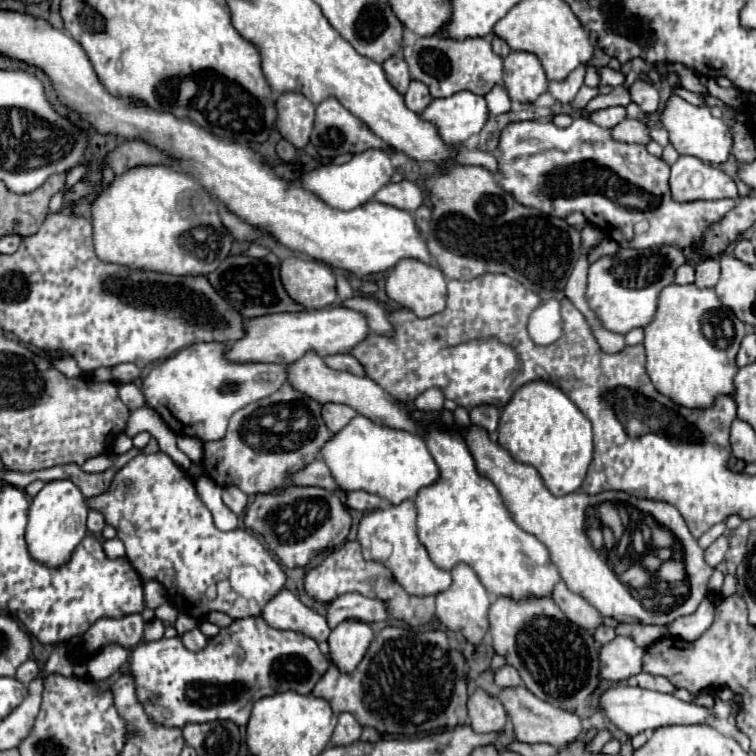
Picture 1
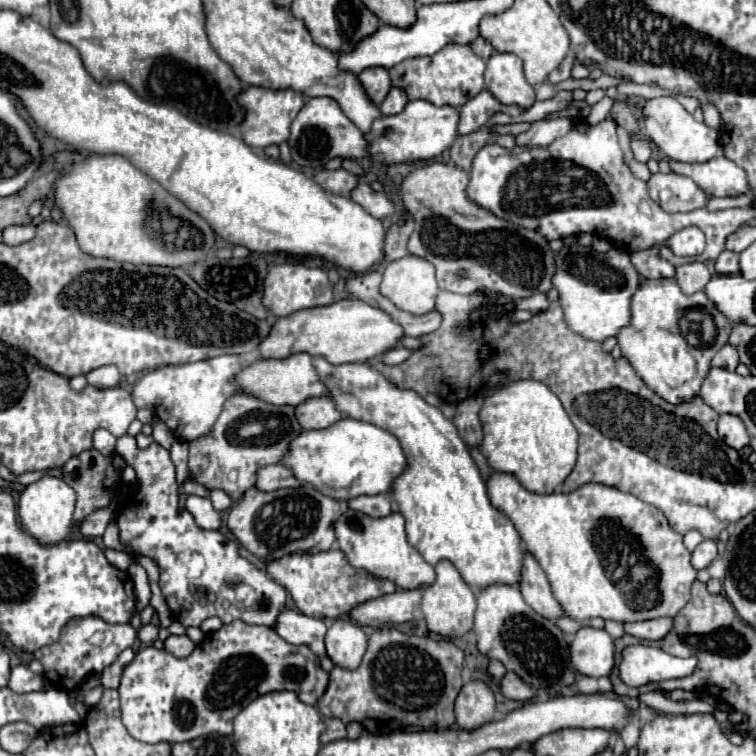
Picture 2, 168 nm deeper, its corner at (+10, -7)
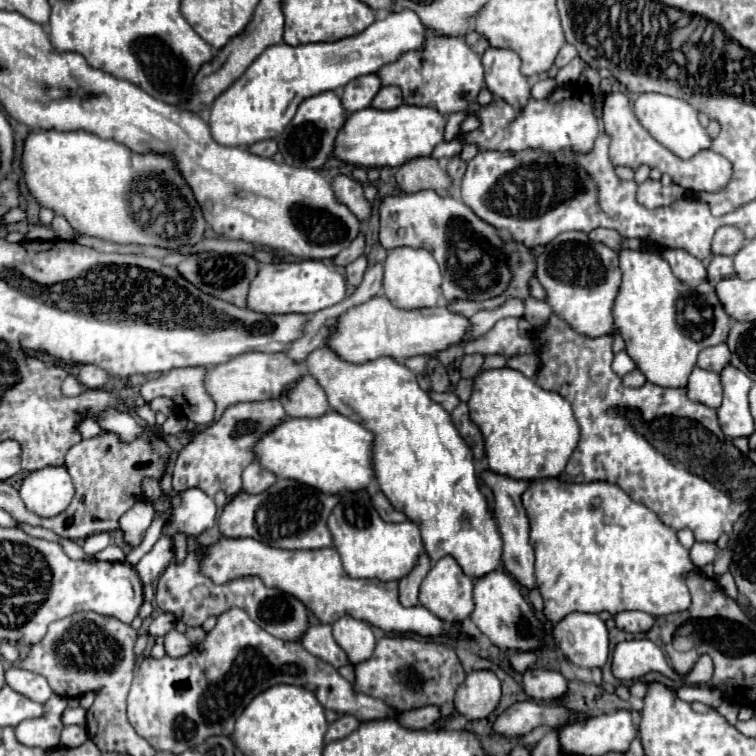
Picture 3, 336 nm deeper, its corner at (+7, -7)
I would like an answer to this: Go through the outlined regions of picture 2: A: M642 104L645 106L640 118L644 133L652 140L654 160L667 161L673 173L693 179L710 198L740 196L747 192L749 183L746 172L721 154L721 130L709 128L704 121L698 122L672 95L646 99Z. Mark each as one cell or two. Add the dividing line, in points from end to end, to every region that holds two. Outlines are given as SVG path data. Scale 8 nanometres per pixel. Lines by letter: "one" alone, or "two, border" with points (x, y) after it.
A: two, border (653, 144), (664, 155), (682, 162), (704, 162), (720, 154)

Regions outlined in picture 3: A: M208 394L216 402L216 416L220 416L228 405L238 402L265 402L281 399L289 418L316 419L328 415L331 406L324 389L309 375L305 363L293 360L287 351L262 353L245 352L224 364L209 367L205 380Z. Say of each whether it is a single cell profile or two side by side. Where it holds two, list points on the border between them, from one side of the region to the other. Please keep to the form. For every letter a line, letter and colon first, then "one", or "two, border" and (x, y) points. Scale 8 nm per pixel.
A: two, border (308, 375), (305, 375), (281, 398)

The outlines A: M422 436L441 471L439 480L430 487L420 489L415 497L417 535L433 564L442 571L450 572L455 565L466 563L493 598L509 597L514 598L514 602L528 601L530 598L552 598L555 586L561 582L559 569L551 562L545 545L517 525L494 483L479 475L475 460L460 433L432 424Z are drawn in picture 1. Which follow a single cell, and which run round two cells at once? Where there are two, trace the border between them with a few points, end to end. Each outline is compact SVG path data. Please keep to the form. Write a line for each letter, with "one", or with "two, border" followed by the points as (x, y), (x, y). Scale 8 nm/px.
A: one

